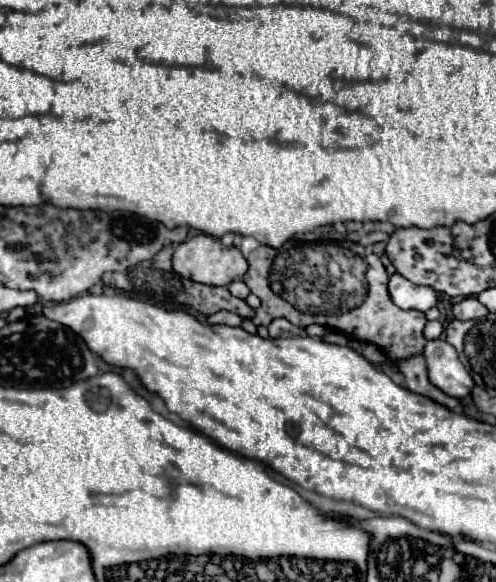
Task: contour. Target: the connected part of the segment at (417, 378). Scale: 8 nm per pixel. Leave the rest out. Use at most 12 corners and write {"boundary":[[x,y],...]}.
{"boundary":[[423,355],[397,363],[409,391],[447,409],[461,407],[427,377]]}

